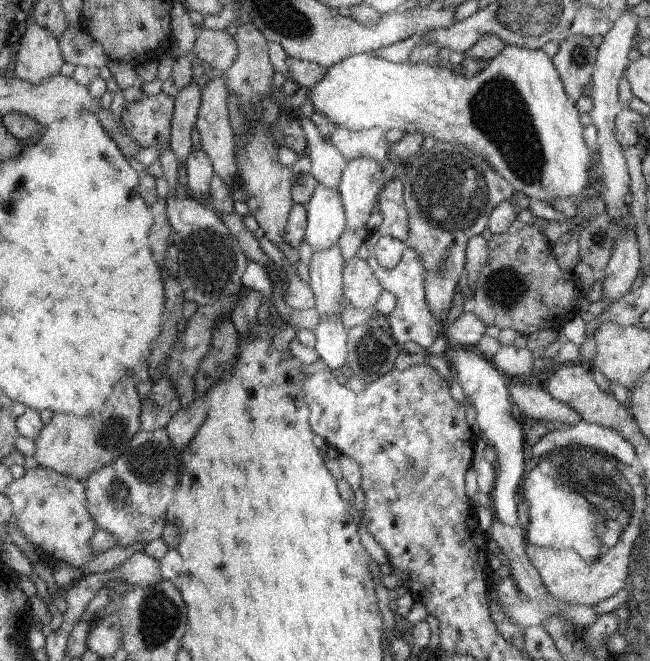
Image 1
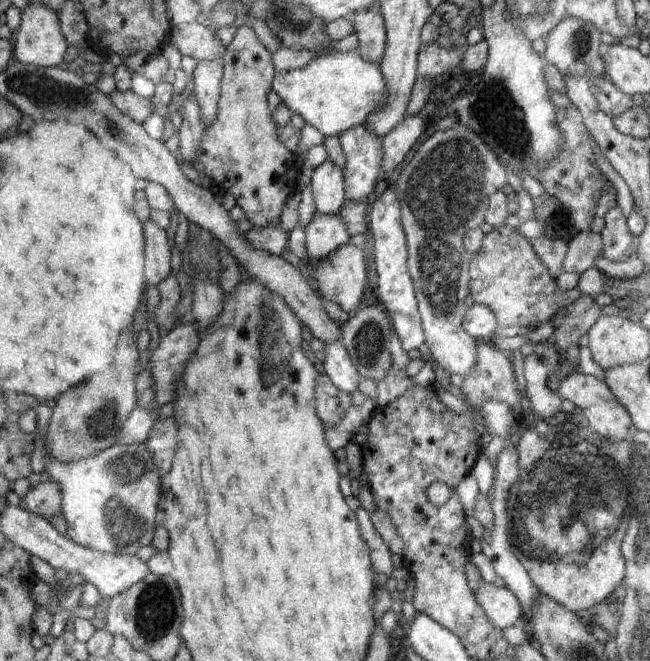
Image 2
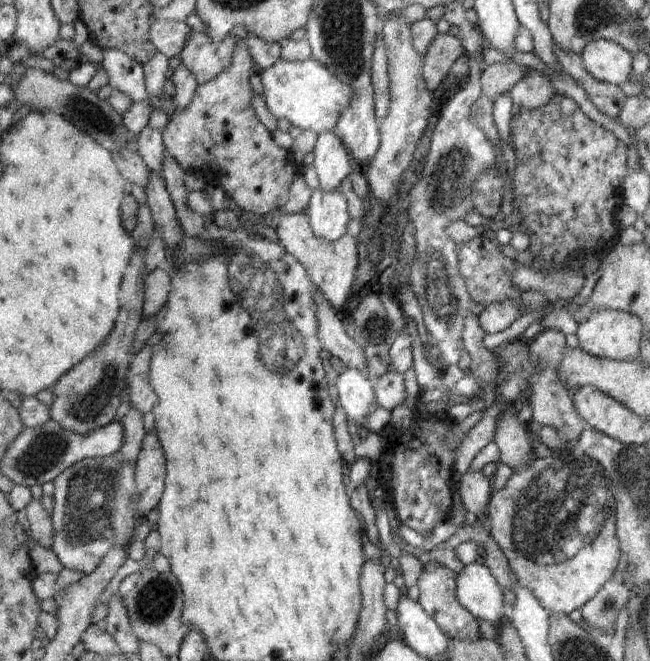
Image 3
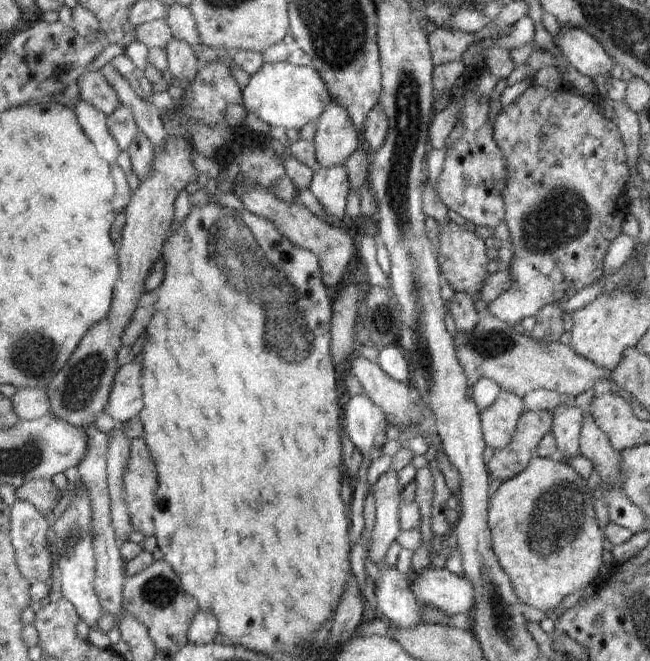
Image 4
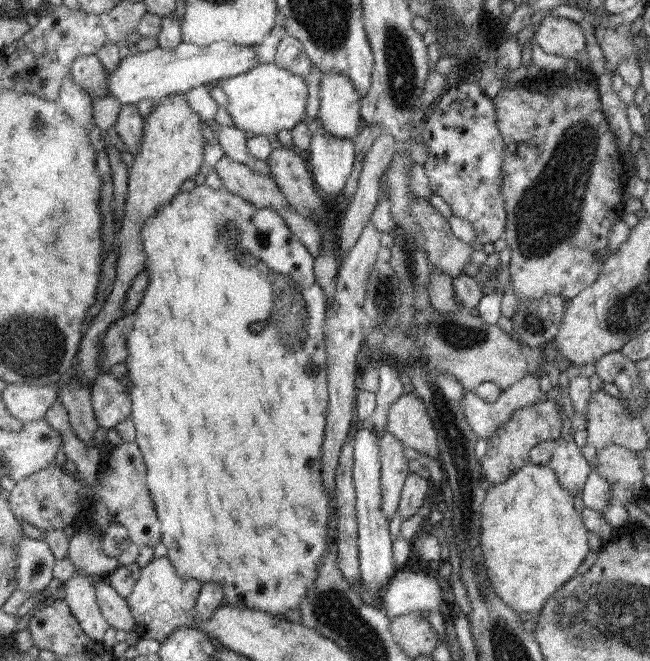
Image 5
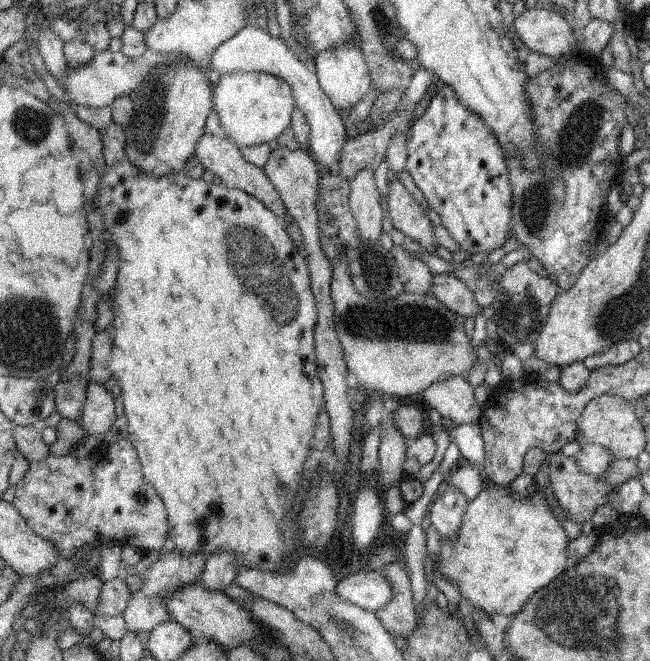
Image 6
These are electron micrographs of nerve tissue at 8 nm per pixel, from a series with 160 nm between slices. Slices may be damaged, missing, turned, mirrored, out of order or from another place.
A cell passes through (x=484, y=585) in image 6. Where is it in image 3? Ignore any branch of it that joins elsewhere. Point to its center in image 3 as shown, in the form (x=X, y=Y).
(x=555, y=520)

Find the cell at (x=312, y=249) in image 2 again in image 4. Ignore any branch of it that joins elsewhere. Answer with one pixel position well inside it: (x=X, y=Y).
(x=331, y=183)

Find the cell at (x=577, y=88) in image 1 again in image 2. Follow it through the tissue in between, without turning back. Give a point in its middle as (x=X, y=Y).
(x=572, y=45)

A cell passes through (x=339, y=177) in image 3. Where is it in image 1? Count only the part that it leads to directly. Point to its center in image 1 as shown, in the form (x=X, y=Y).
(x=326, y=219)

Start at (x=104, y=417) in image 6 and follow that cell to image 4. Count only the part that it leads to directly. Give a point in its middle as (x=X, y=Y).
(x=126, y=403)

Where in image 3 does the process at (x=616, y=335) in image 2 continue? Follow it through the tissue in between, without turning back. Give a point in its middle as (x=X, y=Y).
(x=613, y=335)

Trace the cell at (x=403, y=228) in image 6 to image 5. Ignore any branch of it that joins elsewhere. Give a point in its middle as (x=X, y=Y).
(x=448, y=254)

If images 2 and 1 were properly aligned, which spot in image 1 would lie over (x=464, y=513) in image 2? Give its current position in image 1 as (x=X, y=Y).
(x=464, y=513)

